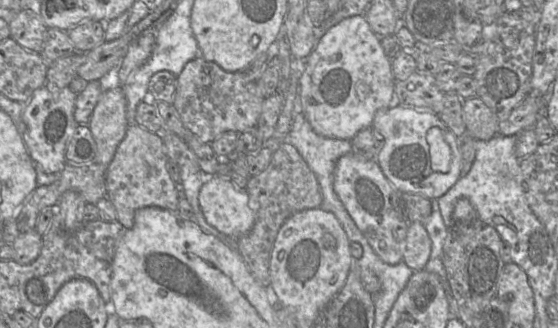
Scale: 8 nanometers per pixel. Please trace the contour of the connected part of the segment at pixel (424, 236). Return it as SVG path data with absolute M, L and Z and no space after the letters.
M410 222L407 227L403 261L415 271L423 270L430 258L431 239L420 222Z

